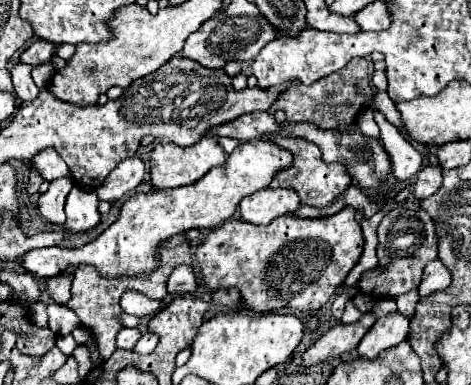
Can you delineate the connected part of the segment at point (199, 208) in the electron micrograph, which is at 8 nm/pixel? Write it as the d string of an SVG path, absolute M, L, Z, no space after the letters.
M270 140L242 142L228 156L228 160L224 162L224 168L216 166L214 170L210 170L210 174L206 174L206 178L190 186L154 190L148 194L132 196L128 202L124 202L116 222L90 244L78 250L66 250L58 246L38 248L20 256L18 262L26 272L40 278L50 278L58 272L66 272L68 266L78 266L78 264L92 264L98 268L102 276L110 276L110 278L152 272L158 268L158 246L166 238L174 234L182 234L190 228L214 228L226 222L236 212L244 196L250 196L262 188L268 188L272 178L280 170L286 170L292 166L292 160L294 156L288 150L276 146Z

